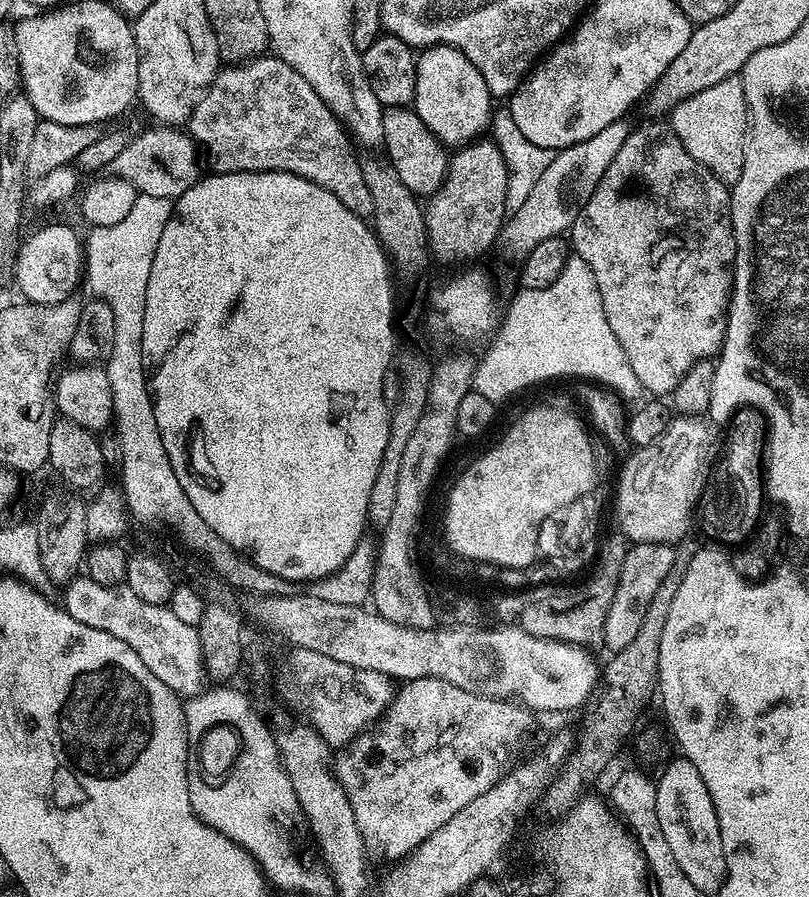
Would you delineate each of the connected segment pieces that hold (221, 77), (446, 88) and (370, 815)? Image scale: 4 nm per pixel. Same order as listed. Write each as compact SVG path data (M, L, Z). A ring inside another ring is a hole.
M275 54L221 67L212 85L204 91L203 98L188 117L186 132L202 149L203 155L204 152L208 155L208 164L212 167L209 169L213 173L289 172L330 190L330 194L334 194L334 198L338 198L338 202L342 202L342 206L354 214L368 218L374 211L374 198L370 198L370 190L366 190L360 161L357 153L352 153L348 145L349 137L345 129L331 109L324 105L322 98L314 94L310 82L306 82L302 74L298 74Z
M434 44L419 53L416 62L416 98L414 110L428 129L445 146L463 146L489 127L494 113L494 97L482 74L456 48Z
M429 676L403 681L395 695L391 697L390 703L392 705L389 706L384 721L373 732L368 730L355 737L347 751L335 757L334 767L340 785L344 787L350 798L350 806L356 815L358 830L362 834L369 853L373 857L385 856L386 859L392 860L391 862L400 862L409 856L418 845L426 842L426 838L430 838L430 834L434 834L434 830L446 826L446 822L450 822L450 818L454 818L454 814L458 814L458 810L466 810L468 803L474 802L474 798L478 798L481 794L486 794L486 790L490 790L490 786L494 786L513 768L518 760L516 751L519 750L524 735L532 728L533 713L515 699L470 694L466 690L458 690L458 686L454 686L450 682L442 682L442 678L430 678Z

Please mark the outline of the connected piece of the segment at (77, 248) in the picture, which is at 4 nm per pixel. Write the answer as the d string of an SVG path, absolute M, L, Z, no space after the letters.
M48 224L45 228L34 233L28 241L19 247L15 255L14 263L14 281L20 287L20 292L25 301L30 304L58 304L69 299L73 295L72 291L76 287L81 287L82 277L85 275L84 267L84 249L82 236L79 236L68 224Z

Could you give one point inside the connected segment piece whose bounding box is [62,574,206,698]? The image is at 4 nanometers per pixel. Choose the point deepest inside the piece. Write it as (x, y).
(171, 649)

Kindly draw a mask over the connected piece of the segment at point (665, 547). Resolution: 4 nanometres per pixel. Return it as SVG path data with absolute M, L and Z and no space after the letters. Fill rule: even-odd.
M632 544L629 547L626 562L622 562L618 590L614 590L614 602L610 602L610 614L606 616L603 647L609 648L609 653L618 653L634 642L646 619L646 612L654 602L654 596L658 594L675 561L676 548L671 544Z

